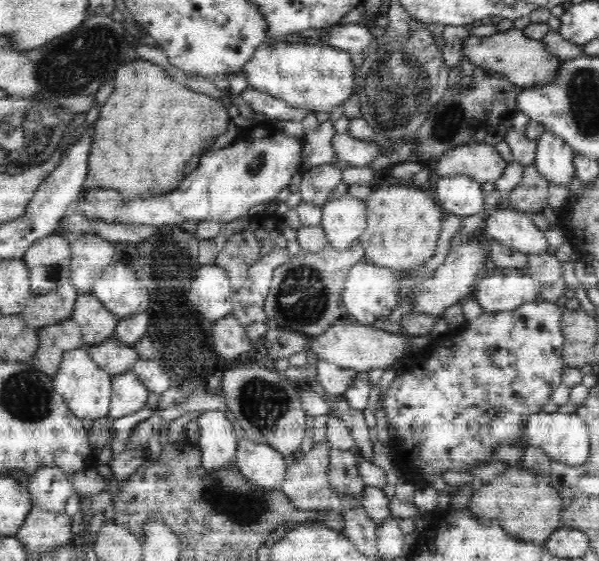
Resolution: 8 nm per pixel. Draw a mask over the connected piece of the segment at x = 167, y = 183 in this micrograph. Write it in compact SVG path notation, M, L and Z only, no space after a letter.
M135 60L130 63L125 63L116 70L113 77L113 92L111 92L111 96L109 96L103 106L101 106L99 116L93 124L97 134L95 134L95 138L93 138L93 146L91 146L91 152L89 152L88 174L81 191L87 192L92 188L117 188L121 194L125 194L123 199L134 196L159 196L171 192L173 189L176 189L184 179L185 165L193 158L193 154L207 152L215 140L217 140L221 134L227 132L227 126L229 126L232 118L229 117L227 109L225 109L225 106L223 106L218 99L184 87L182 80L175 80L163 67L147 60Z

